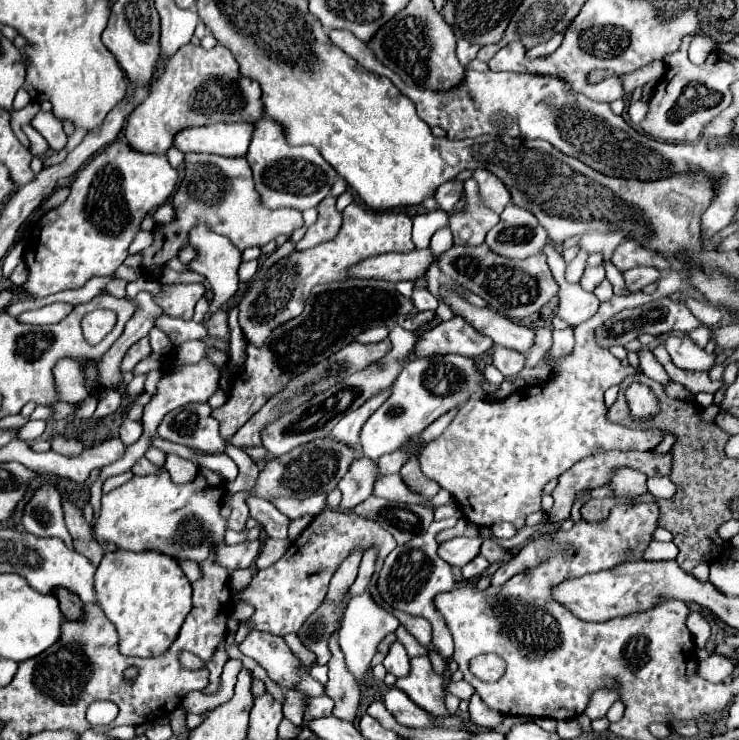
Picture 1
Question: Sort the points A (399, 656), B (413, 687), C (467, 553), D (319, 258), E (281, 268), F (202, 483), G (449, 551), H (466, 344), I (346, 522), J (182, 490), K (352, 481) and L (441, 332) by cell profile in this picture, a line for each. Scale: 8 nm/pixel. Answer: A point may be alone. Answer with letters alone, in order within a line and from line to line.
A
B
C G
D E
F J
H L
I
K

